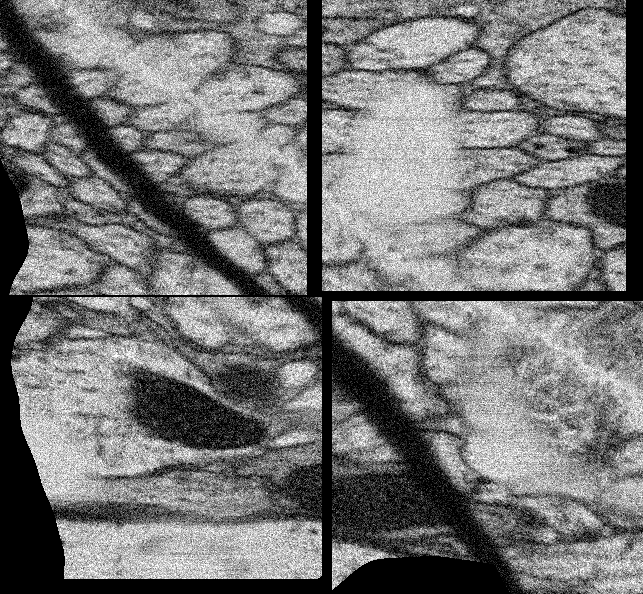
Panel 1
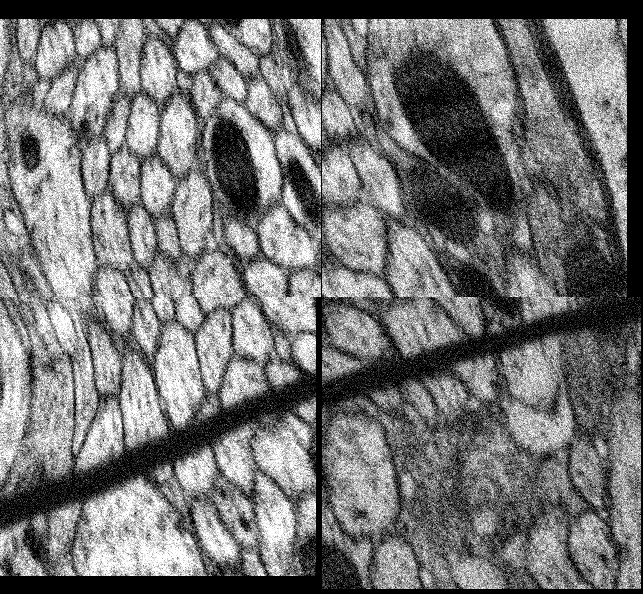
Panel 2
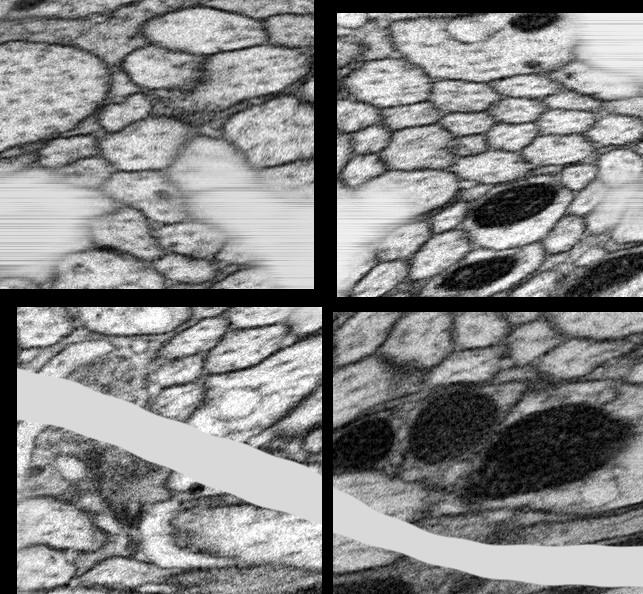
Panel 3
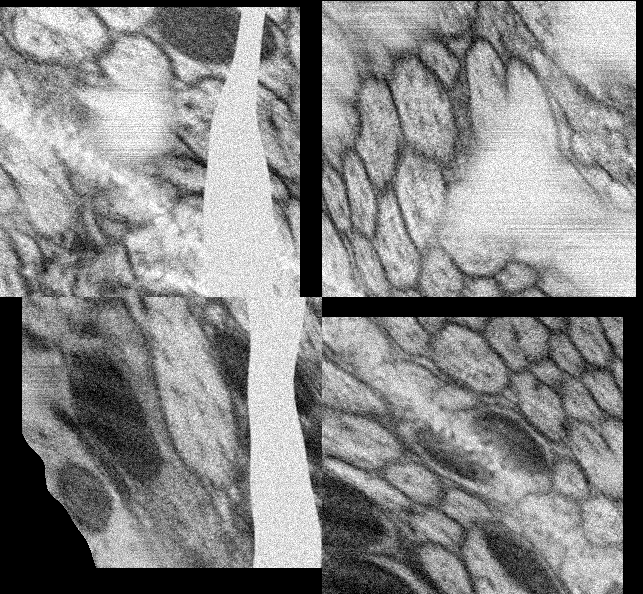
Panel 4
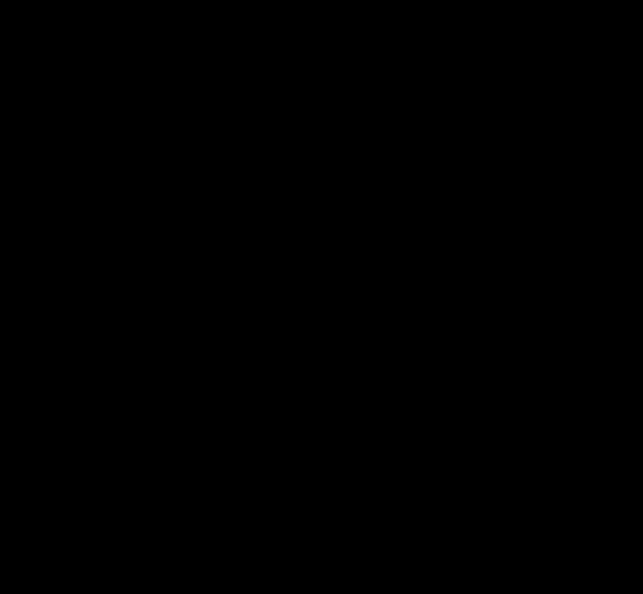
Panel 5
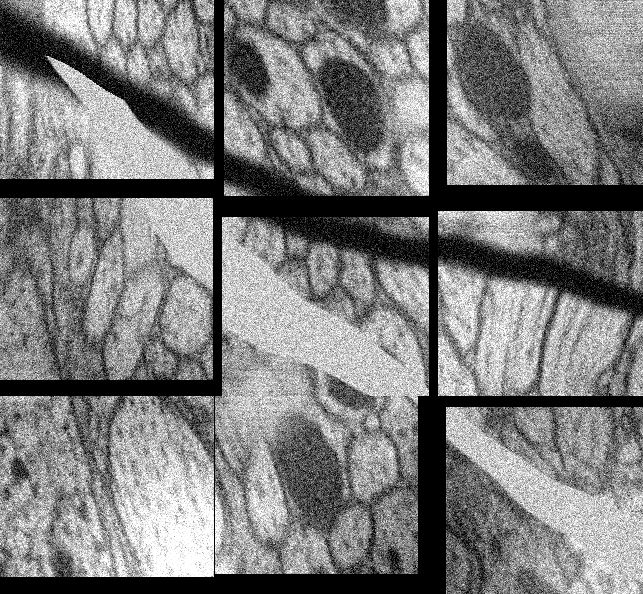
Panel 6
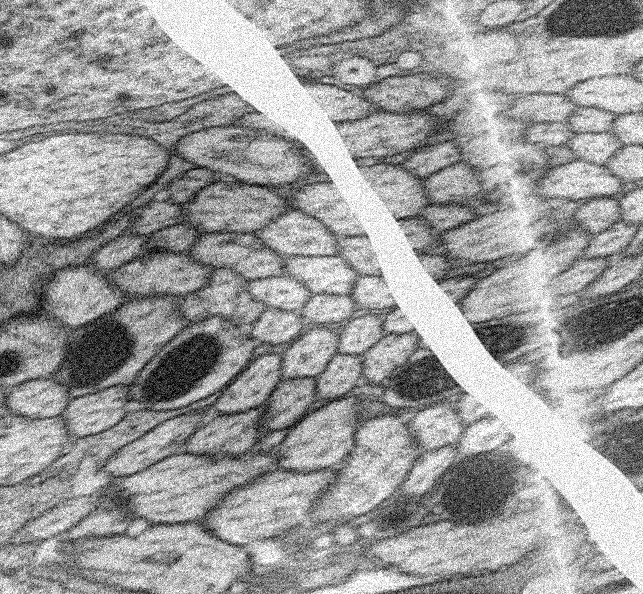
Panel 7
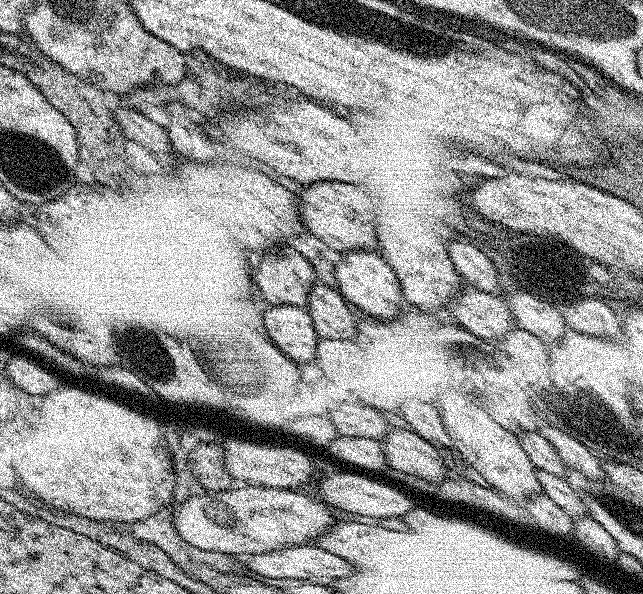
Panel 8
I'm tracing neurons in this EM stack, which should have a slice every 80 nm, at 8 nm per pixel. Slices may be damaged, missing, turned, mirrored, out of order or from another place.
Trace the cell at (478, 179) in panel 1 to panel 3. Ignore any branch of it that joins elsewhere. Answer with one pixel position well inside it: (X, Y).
(157, 197)

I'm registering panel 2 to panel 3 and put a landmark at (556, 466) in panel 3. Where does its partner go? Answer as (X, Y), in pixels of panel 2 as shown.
(457, 101)

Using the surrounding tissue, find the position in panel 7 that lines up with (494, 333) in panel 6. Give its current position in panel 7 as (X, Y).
(201, 468)

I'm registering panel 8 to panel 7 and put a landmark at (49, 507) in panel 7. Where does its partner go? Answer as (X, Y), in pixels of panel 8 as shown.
(153, 163)

